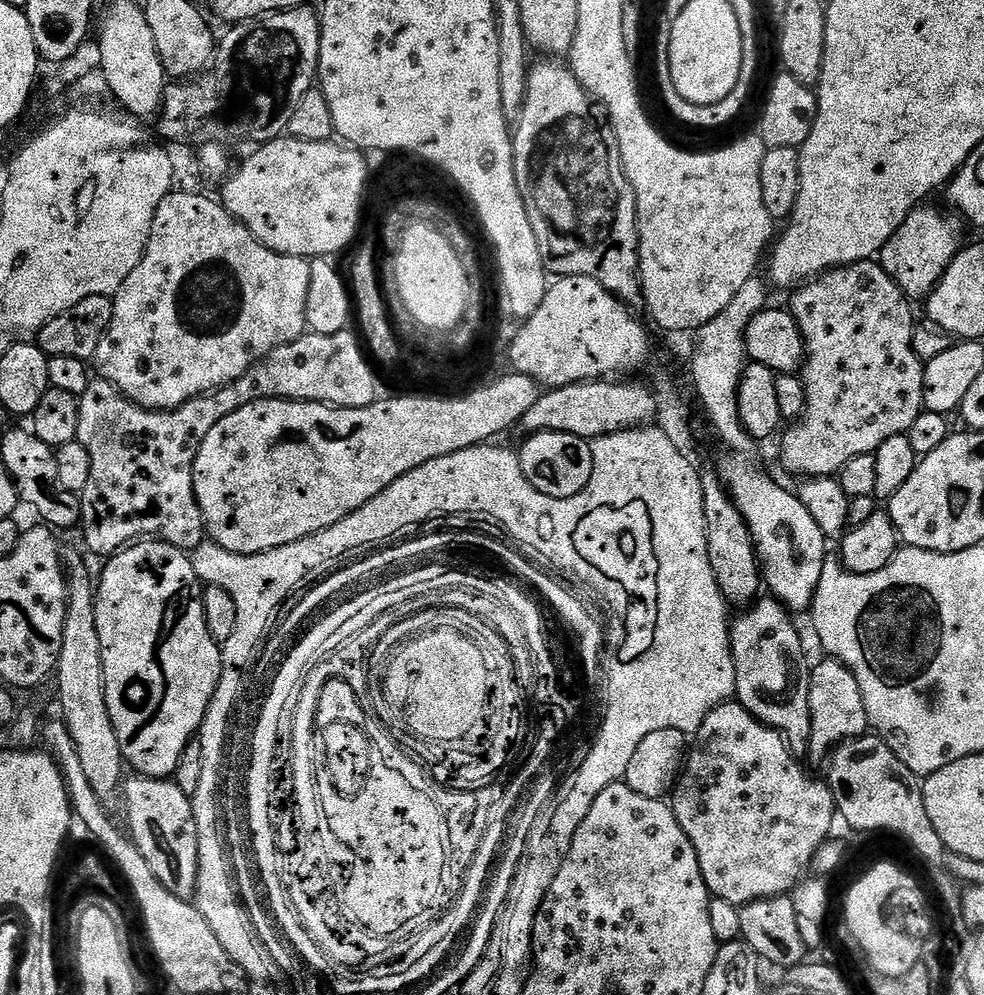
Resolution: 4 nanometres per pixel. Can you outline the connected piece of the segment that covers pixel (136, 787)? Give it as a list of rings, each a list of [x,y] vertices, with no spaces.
[[[136,774],[123,785],[122,808],[128,811],[126,828],[130,839],[158,882],[170,894],[191,901],[198,886],[198,826],[194,826],[192,797],[182,794],[171,779],[155,780]]]

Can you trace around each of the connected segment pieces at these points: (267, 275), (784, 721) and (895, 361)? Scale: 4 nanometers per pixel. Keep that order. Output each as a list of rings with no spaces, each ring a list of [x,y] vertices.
[[[173,190],[166,198],[162,198],[162,206],[158,206],[158,214],[154,214],[154,226],[150,230],[150,238],[142,262],[136,267],[134,274],[130,274],[130,278],[126,278],[126,282],[122,282],[122,286],[115,294],[110,326],[106,330],[102,342],[98,342],[94,361],[95,375],[99,379],[118,386],[118,390],[122,390],[122,394],[126,394],[126,398],[130,398],[138,406],[153,408],[155,412],[169,412],[171,408],[180,408],[194,398],[214,392],[217,388],[242,378],[242,374],[246,374],[246,370],[250,370],[259,360],[266,358],[266,354],[270,354],[270,350],[274,350],[278,346],[286,346],[297,340],[299,336],[305,335],[308,327],[306,298],[310,290],[311,269],[311,263],[305,257],[278,254],[267,248],[262,242],[258,242],[258,238],[254,238],[254,234],[250,234],[250,230],[244,223],[233,218],[224,209],[224,205],[219,199],[211,200],[210,197],[199,196],[196,192]]]
[[[760,598],[751,606],[745,607],[740,617],[733,619],[730,624],[732,638],[732,657],[736,671],[735,699],[754,718],[758,718],[766,726],[784,738],[788,749],[797,758],[807,757],[810,752],[810,738],[812,737],[812,715],[810,714],[810,682],[812,668],[808,664],[808,656],[804,653],[804,640],[796,629],[793,613],[789,612],[779,600],[775,598]]]
[[[875,259],[863,260],[857,264],[847,264],[844,268],[833,268],[831,272],[823,273],[797,287],[791,293],[792,305],[790,311],[798,322],[800,333],[804,335],[804,351],[806,359],[802,365],[802,379],[806,390],[806,406],[804,414],[799,420],[789,423],[783,433],[784,441],[780,444],[780,460],[788,472],[793,472],[799,478],[811,478],[814,476],[835,477],[850,462],[850,458],[858,458],[862,454],[875,454],[886,442],[886,438],[905,435],[910,426],[914,426],[914,418],[925,411],[924,406],[924,363],[914,354],[912,345],[912,308],[904,291],[896,284],[891,274]]]

